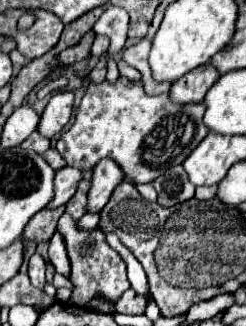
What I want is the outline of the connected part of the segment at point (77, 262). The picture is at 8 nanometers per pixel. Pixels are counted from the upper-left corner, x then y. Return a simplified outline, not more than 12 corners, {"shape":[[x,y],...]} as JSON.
{"shape":[[69,214],[57,228],[67,244],[69,304],[93,296],[115,302],[131,288],[123,258],[101,230],[77,230]]}

